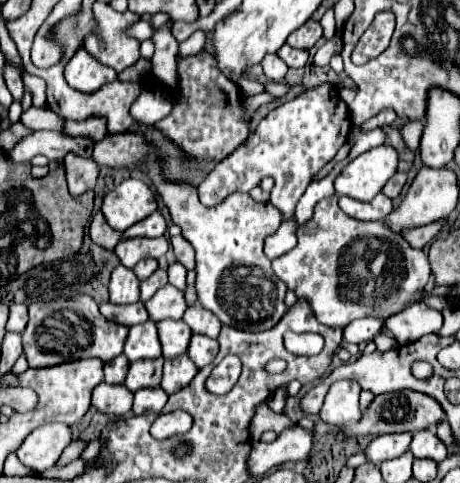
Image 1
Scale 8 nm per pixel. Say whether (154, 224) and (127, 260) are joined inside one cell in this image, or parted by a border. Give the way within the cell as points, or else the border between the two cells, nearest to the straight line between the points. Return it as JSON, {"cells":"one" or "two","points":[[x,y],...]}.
{"cells":"two","points":[[122,240],[132,239],[135,237],[164,237]]}

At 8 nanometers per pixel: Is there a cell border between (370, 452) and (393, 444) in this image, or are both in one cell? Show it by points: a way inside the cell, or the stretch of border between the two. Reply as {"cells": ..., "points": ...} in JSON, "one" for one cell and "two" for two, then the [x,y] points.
{"cells":"one","points":[[381,447]]}

